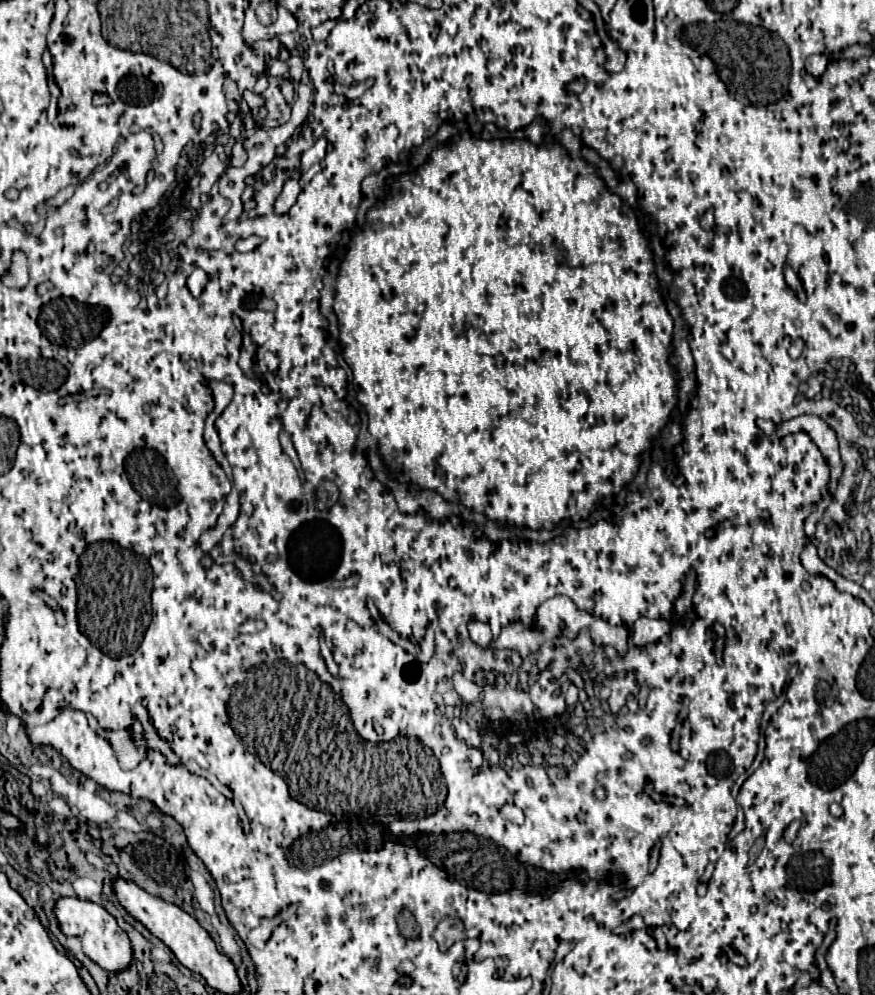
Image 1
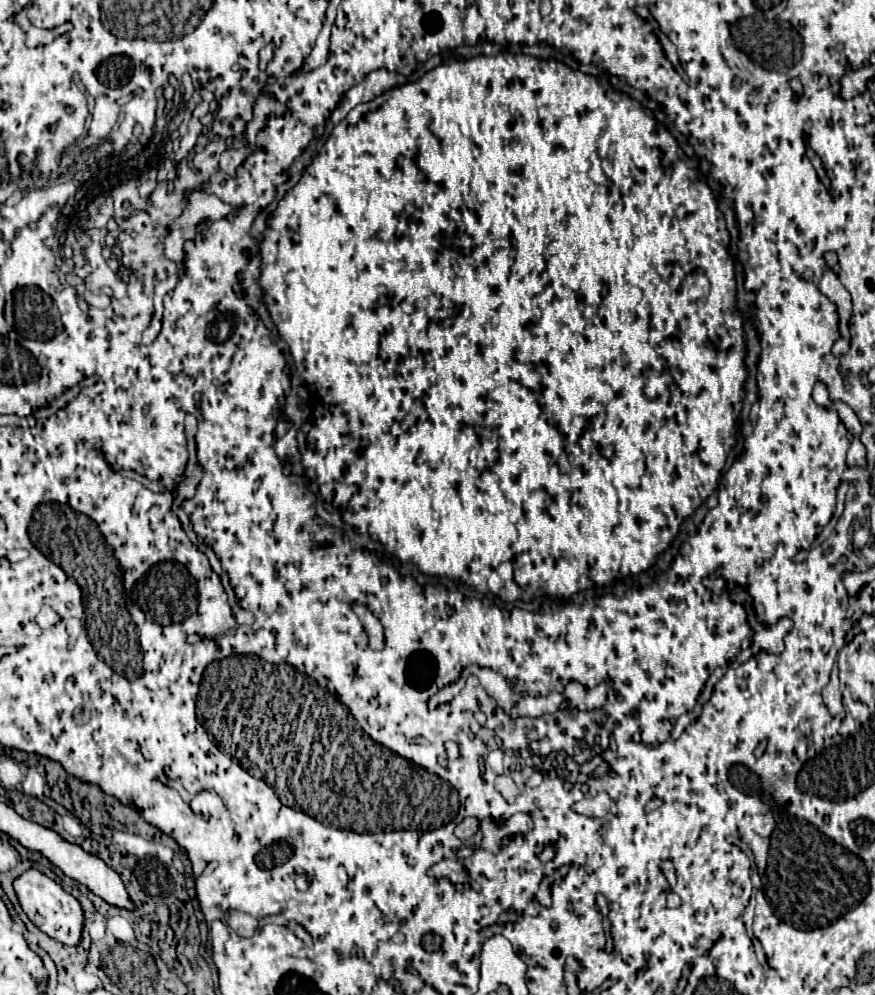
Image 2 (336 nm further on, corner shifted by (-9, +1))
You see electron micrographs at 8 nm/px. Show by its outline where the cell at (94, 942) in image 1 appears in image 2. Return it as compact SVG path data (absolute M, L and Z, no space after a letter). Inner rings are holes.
M29 868L29 870L25 870L21 876L17 876L13 880L13 890L15 890L15 894L19 898L19 904L21 904L23 912L27 914L27 918L41 932L45 932L47 936L51 936L51 938L55 938L55 940L59 940L63 944L69 944L69 946L75 946L79 942L81 930L83 930L83 912L81 912L81 906L55 880L47 878L37 868Z

